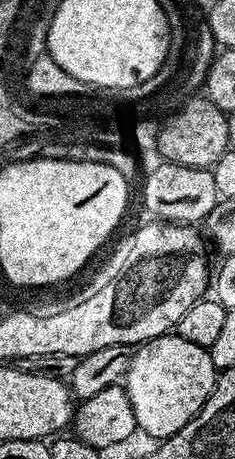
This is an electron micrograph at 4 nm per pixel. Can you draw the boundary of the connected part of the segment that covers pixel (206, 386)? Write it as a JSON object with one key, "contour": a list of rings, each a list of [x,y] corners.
{"contour":[[[169,332],[135,347],[122,385],[134,406],[137,427],[155,440],[163,440],[176,434],[203,408],[217,377],[216,365],[205,347]]]}

